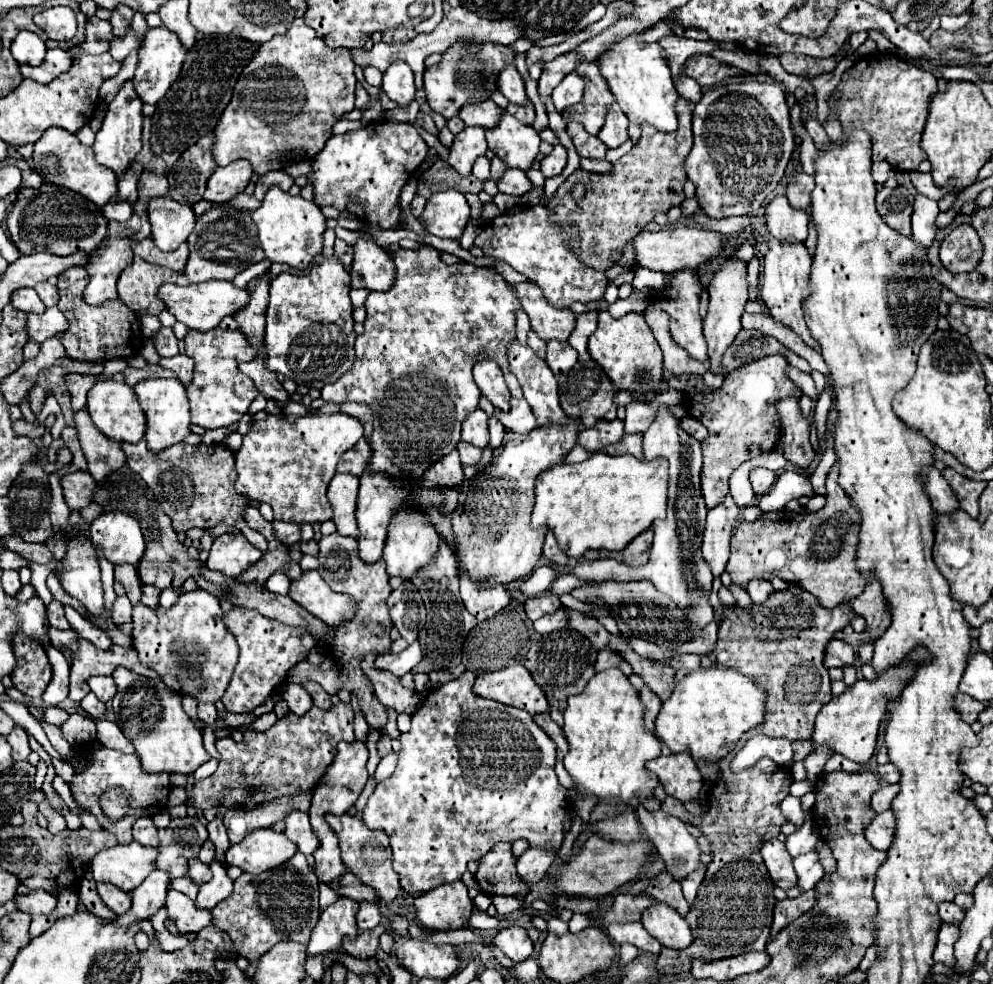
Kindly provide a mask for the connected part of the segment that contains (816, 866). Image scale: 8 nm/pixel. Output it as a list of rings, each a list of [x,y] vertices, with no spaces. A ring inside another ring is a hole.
[[[810,851],[800,857],[794,857],[794,869],[798,873],[798,885],[802,891],[816,887],[816,883],[824,877],[824,869],[818,861],[818,853]]]

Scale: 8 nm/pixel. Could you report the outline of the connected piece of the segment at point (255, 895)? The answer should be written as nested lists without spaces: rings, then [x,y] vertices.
[[[298,851],[290,861],[272,871],[238,877],[234,881],[232,895],[220,901],[212,911],[212,925],[232,937],[238,955],[246,957],[248,963],[256,963],[280,941],[296,941],[308,945],[308,937],[320,917],[318,877],[306,863],[306,857]]]

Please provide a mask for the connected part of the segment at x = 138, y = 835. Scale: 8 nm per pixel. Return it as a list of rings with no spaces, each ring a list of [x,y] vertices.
[[[140,817],[134,823],[134,839],[144,847],[158,847],[156,827],[152,823],[152,817]]]

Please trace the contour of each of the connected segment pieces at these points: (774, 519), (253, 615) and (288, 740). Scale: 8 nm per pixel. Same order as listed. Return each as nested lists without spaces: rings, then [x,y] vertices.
[[[838,463],[828,473],[826,479],[826,505],[816,513],[788,513],[788,519],[782,521],[782,513],[764,513],[760,519],[748,523],[742,521],[734,535],[732,535],[732,551],[730,561],[726,565],[726,571],[730,573],[732,581],[746,589],[746,583],[750,579],[770,579],[772,575],[788,581],[798,583],[802,589],[808,589],[814,593],[824,607],[836,607],[842,599],[858,597],[866,585],[874,579],[872,575],[862,575],[862,571],[856,567],[856,551],[858,551],[858,533],[860,533],[860,511],[852,505],[852,499],[844,493],[844,489],[838,485]]]
[[[232,607],[232,611],[224,613],[224,625],[236,637],[240,647],[234,675],[222,697],[224,707],[232,713],[250,713],[254,707],[270,699],[272,693],[284,685],[288,671],[298,661],[304,661],[308,651],[314,647],[312,635],[306,629],[288,627],[244,607]]]
[[[340,701],[330,711],[312,707],[302,717],[288,713],[264,733],[242,729],[244,739],[240,743],[232,737],[218,739],[216,749],[220,753],[220,765],[210,777],[194,783],[188,803],[198,809],[210,809],[216,805],[252,809],[278,797],[308,797],[316,787],[316,781],[320,781],[324,769],[334,761],[336,745],[340,741],[354,743],[352,721],[352,705]]]

